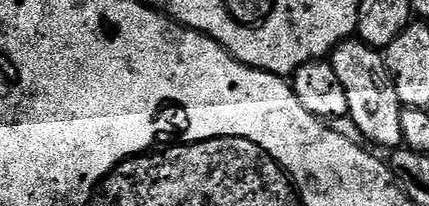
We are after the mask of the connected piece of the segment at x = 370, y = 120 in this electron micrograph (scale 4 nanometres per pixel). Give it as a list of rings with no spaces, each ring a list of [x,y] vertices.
[[[359,37],[344,39],[333,47],[330,62],[342,89],[346,89],[347,118],[369,139],[373,148],[399,148],[402,144],[402,113],[398,89],[386,69],[383,54],[370,44],[362,42]]]

